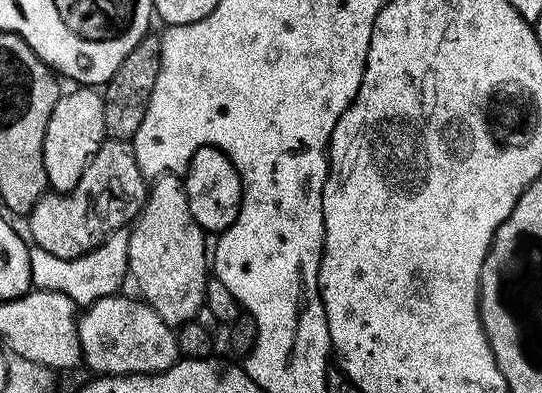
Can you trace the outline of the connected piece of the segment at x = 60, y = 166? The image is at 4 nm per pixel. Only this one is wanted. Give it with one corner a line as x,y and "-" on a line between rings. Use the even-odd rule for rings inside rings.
91,86
72,88
69,92
61,93
58,104
54,104
54,112
50,112
50,124
46,124
44,137
44,163
46,164
46,180
49,187
57,194
65,194
82,180
82,172
90,164
90,160
98,152
98,148
106,141
104,132
104,96
99,89

